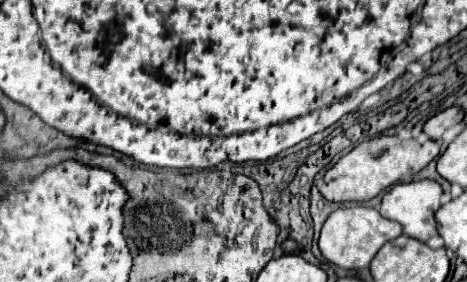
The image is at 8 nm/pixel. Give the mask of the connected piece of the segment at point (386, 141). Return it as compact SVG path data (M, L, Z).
M376 136L354 146L348 154L344 154L330 170L326 170L322 184L318 186L320 194L330 202L366 202L378 196L388 186L410 180L422 168L426 168L440 154L440 144L428 140L418 144L416 140L400 140L398 136Z

